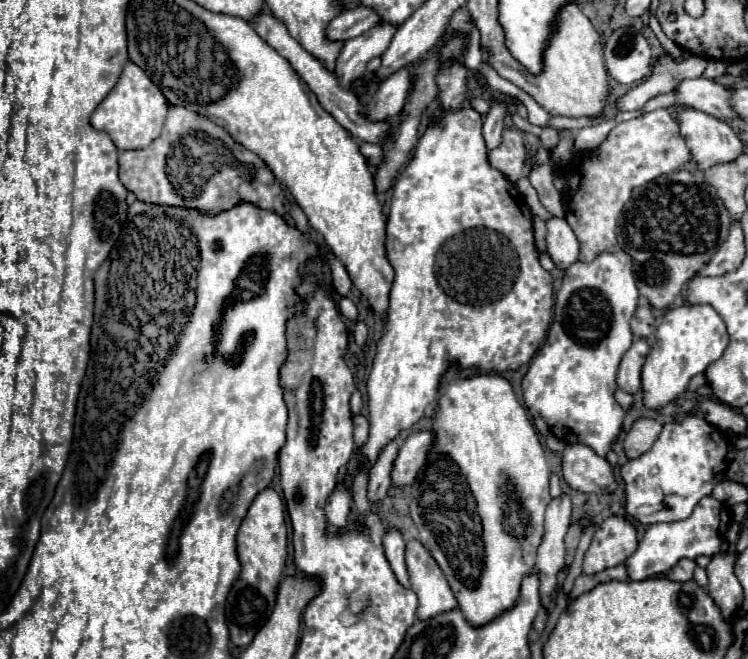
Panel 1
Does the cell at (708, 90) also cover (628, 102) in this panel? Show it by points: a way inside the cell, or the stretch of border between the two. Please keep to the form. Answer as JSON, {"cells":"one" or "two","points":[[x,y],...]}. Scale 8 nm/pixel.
{"cells":"two","points":[[642,112],[644,105],[652,97],[676,89],[684,79],[695,79],[703,76]]}

